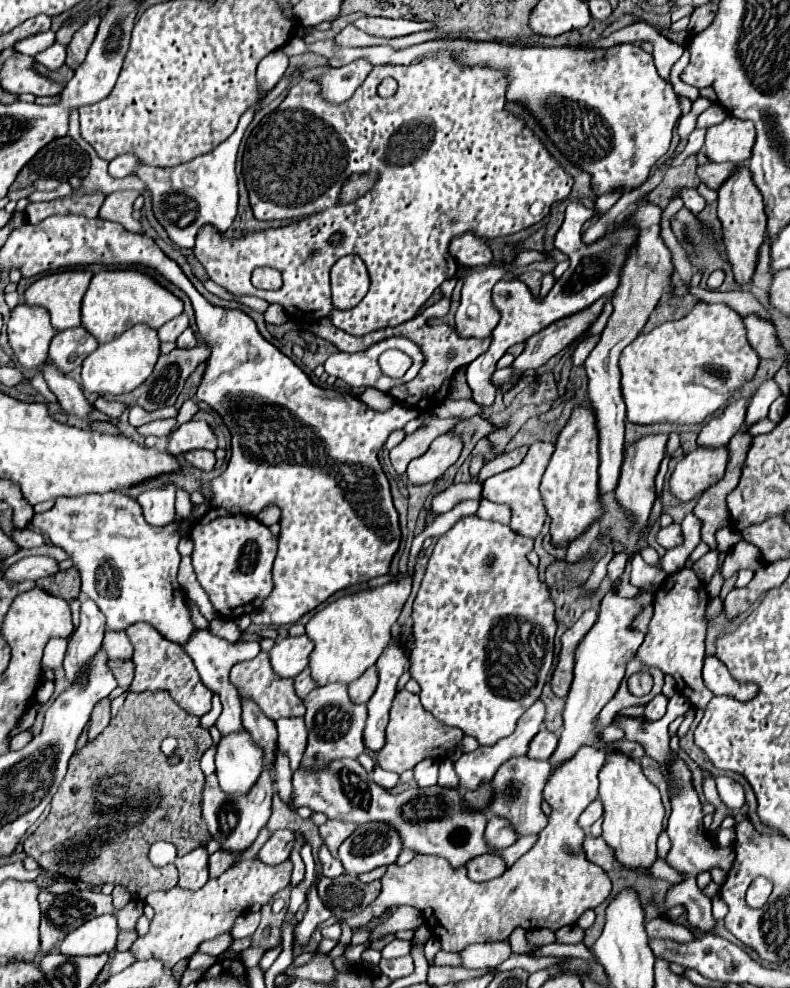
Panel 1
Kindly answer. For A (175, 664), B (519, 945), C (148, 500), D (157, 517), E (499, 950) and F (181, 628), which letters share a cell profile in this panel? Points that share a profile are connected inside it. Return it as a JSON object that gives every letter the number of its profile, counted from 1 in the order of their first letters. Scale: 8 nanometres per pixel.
{"A":1,"B":2,"C":3,"D":3,"E":4,"F":5}

